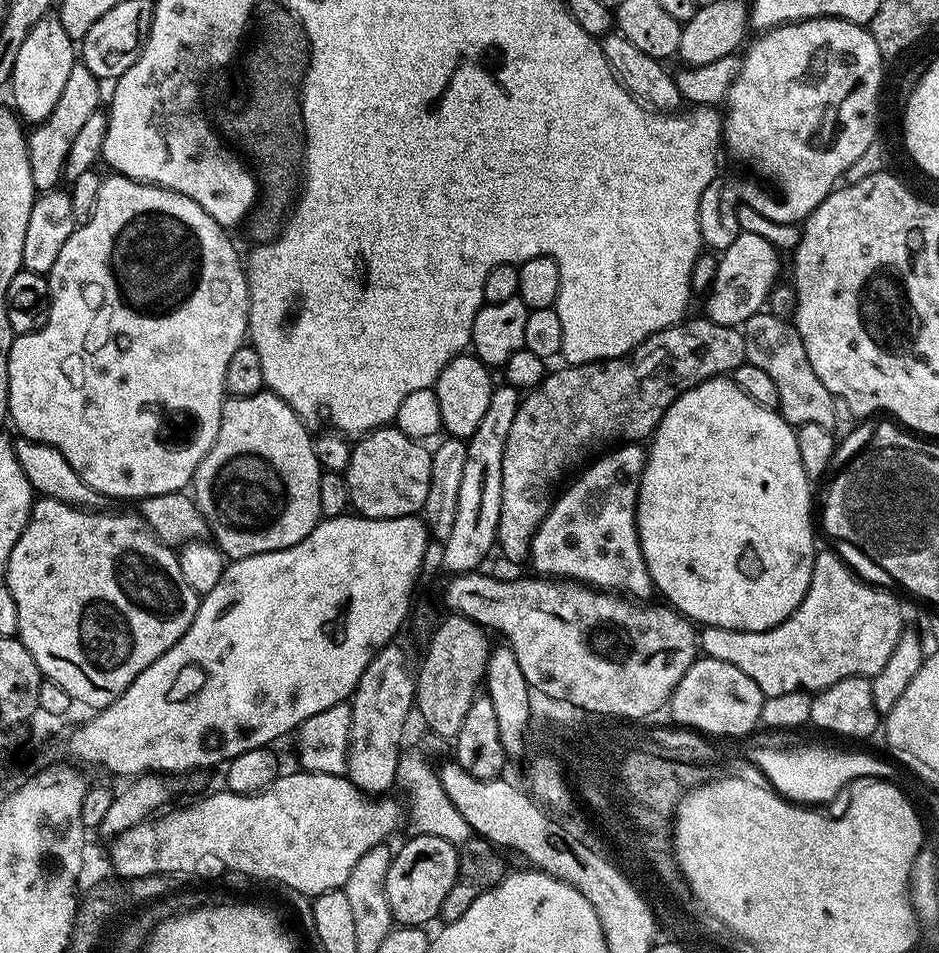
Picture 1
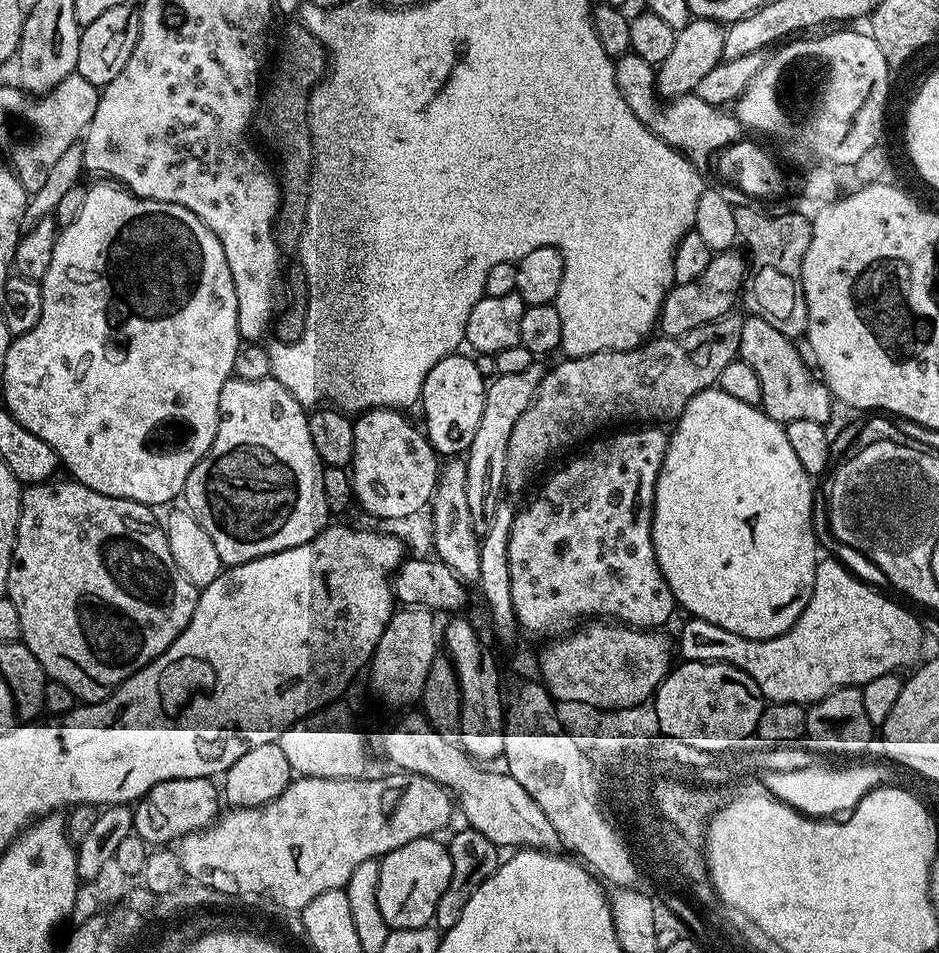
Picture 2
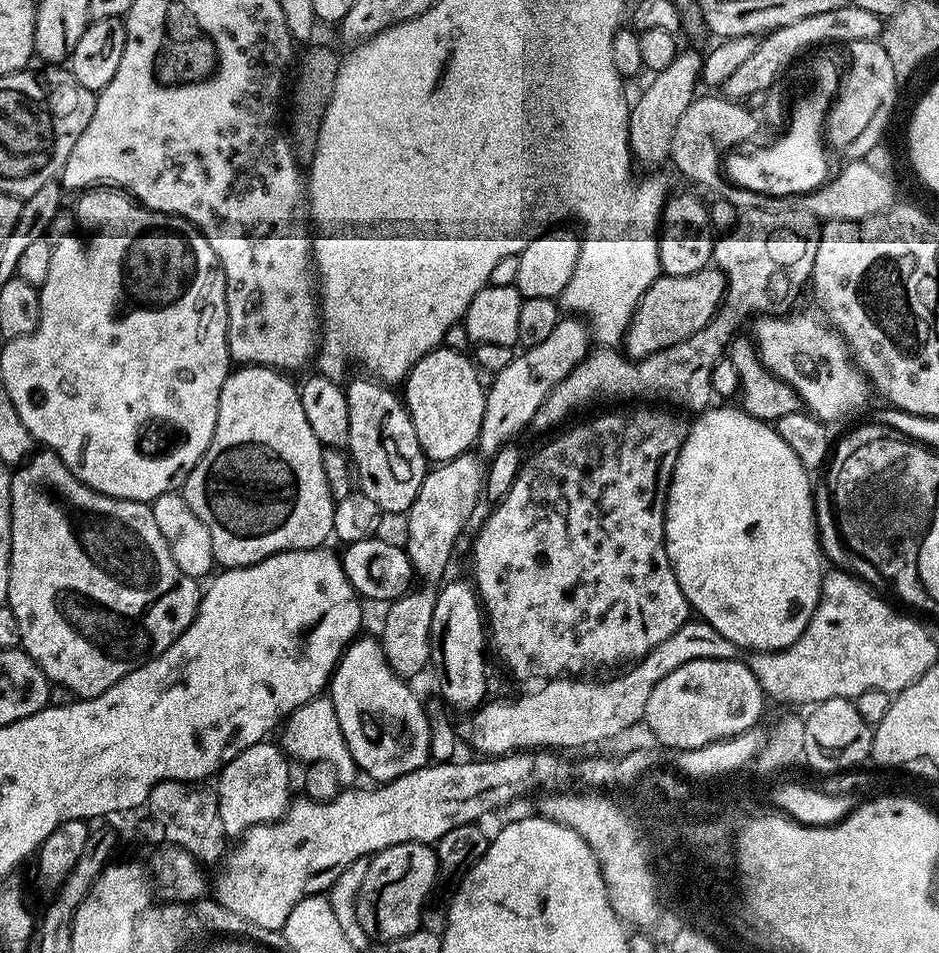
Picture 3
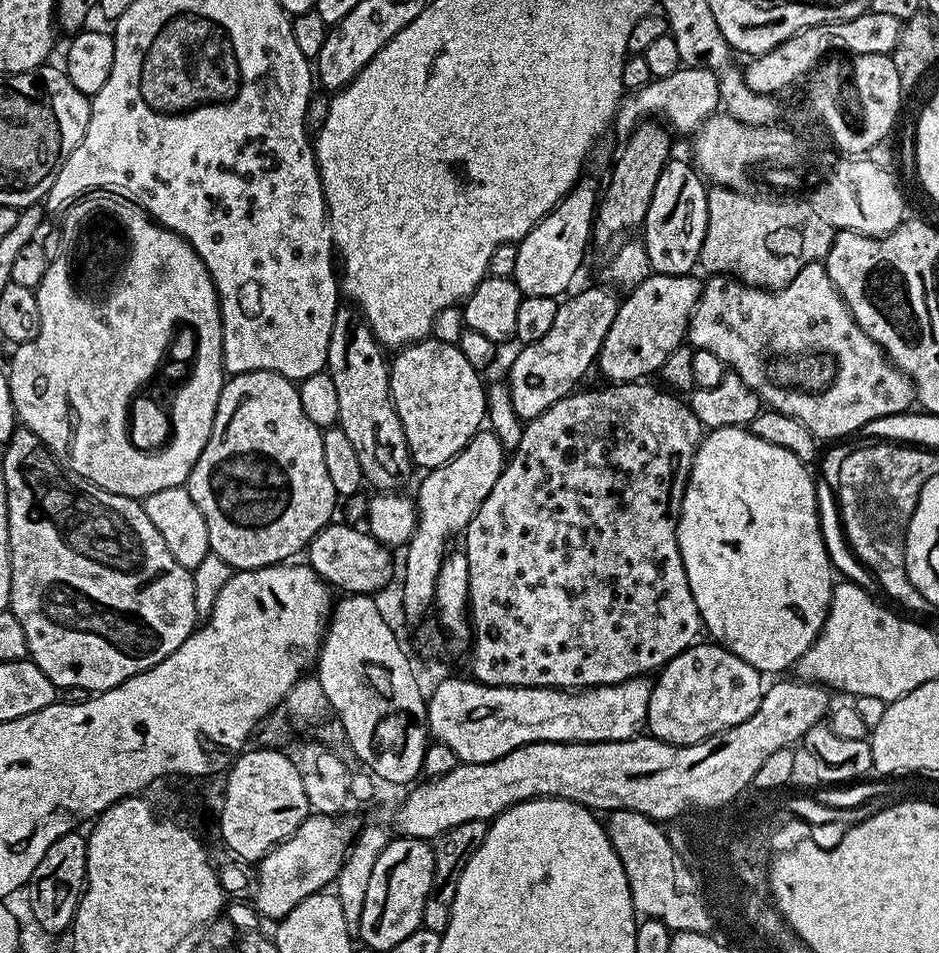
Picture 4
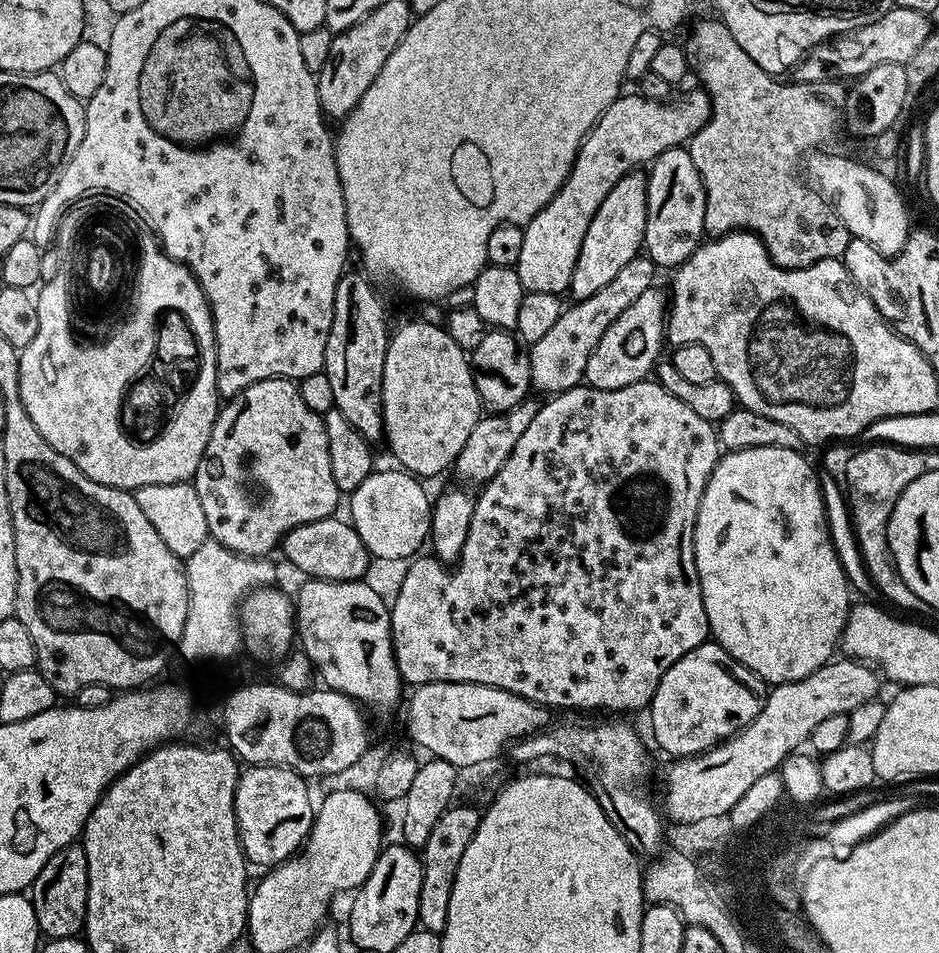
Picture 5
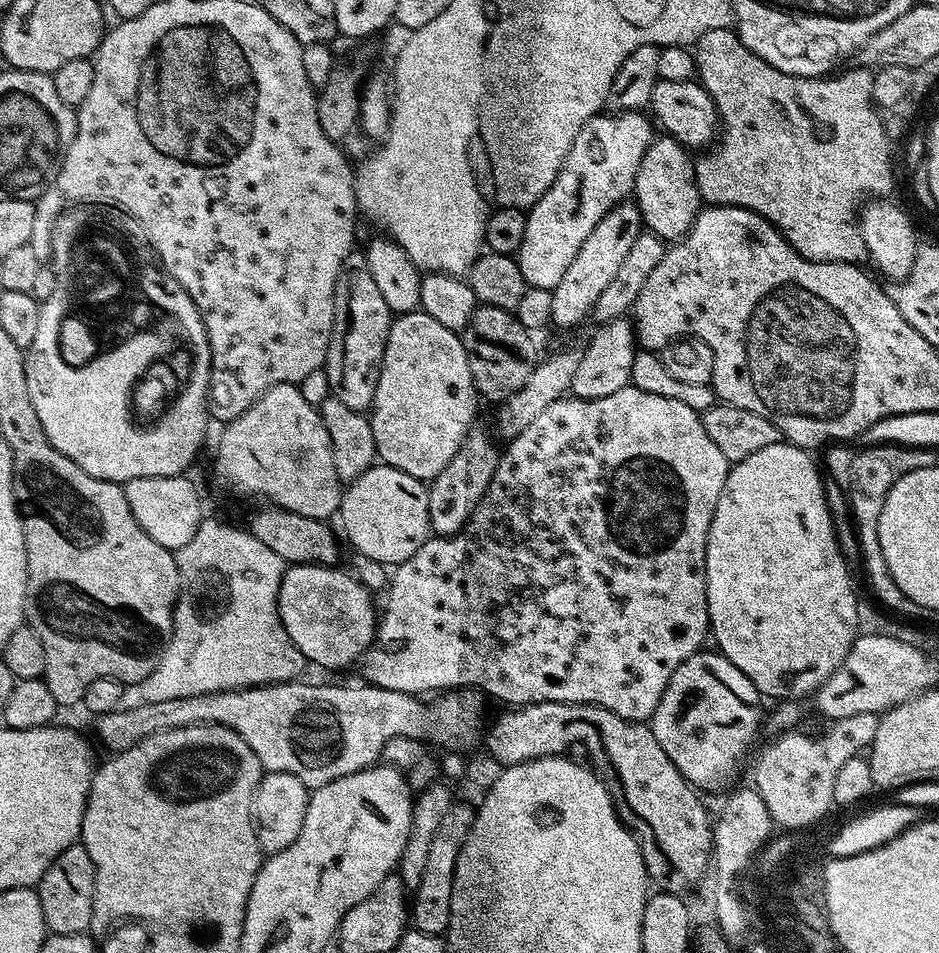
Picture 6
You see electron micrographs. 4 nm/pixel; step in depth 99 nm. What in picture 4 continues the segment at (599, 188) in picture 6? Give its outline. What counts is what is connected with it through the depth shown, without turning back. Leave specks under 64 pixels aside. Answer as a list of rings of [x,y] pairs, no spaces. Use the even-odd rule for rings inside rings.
[[[681,66],[674,74],[655,77],[646,86],[629,91],[616,109],[614,132],[616,128],[620,138],[624,138],[636,129],[637,124],[649,118],[663,118],[673,133],[695,134],[704,125],[706,118],[714,115],[720,107],[720,91],[716,73],[710,71],[709,68]],[[587,178],[571,188],[552,210],[545,214],[516,244],[518,263],[514,266],[515,280],[524,296],[563,297],[573,287],[572,279],[584,264],[584,251],[593,239],[592,226],[598,207],[598,192]]]

